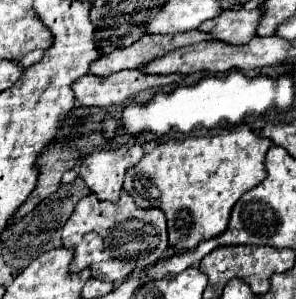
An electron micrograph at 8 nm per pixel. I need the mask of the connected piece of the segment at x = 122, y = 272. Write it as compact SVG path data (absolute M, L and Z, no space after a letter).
M123 190L119 202L101 202L95 194L81 198L75 212L63 226L63 246L73 248L71 272L91 268L91 276L101 280L125 280L135 268L145 268L157 262L167 250L167 222L159 208L137 208L131 196Z

